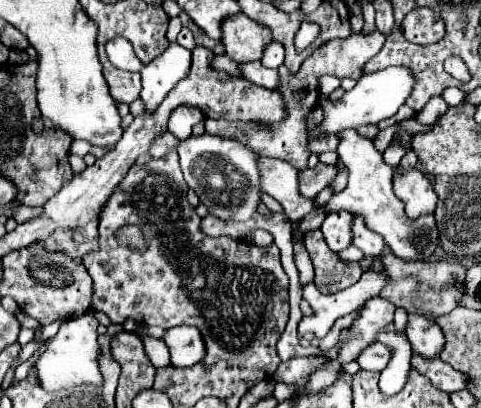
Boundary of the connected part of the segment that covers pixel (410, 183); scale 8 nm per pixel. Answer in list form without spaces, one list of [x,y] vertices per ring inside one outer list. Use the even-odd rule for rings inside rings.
[[[410,169],[404,175],[394,175],[394,193],[404,203],[404,211],[410,219],[434,213],[436,209],[438,197],[432,183],[418,169]]]

